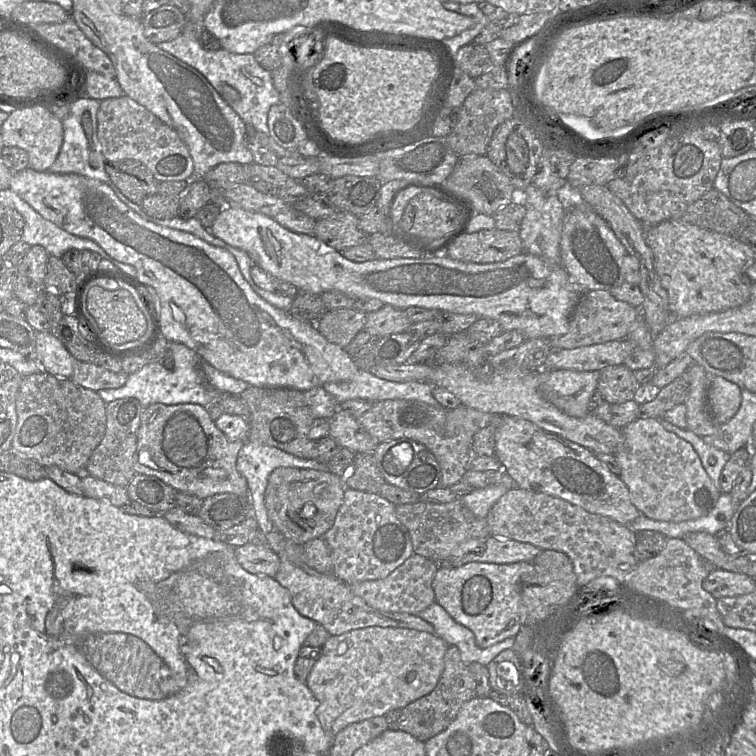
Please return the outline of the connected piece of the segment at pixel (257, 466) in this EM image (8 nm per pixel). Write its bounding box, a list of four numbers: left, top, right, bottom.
[236,440,328,535]

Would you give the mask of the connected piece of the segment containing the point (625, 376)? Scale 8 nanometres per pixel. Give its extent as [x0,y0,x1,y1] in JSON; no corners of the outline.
[597,365,638,404]

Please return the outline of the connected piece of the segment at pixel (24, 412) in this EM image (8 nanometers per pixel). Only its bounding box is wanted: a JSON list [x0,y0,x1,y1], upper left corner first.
[11,371,106,473]

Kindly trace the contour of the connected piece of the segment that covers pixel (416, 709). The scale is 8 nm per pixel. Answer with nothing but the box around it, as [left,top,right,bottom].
[384,645,476,742]

